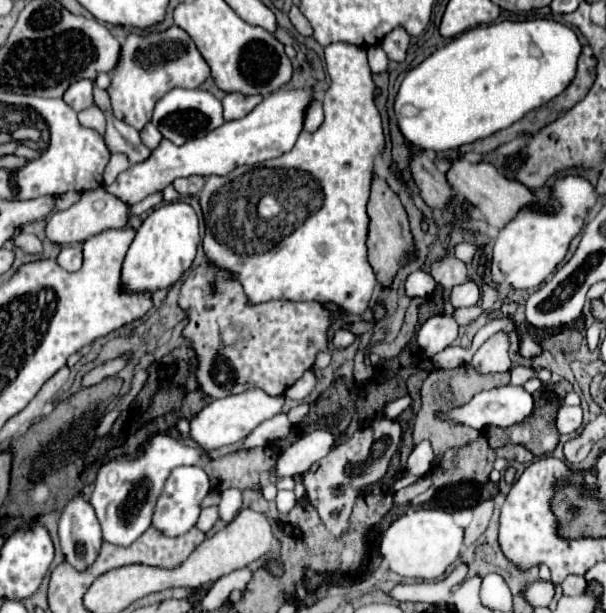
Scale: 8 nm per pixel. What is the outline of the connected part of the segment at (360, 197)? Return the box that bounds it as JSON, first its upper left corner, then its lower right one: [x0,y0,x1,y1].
[199,44,383,314]

